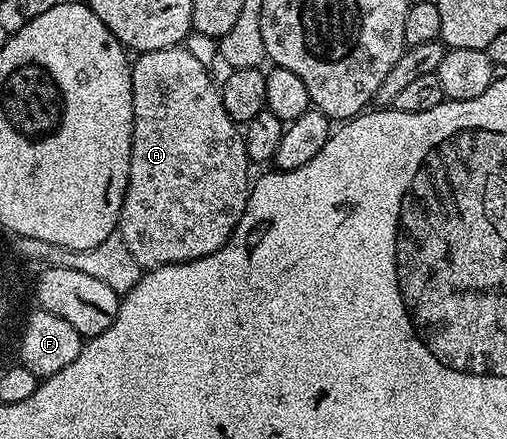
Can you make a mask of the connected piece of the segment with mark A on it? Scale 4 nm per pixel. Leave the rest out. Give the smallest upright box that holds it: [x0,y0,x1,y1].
[118,45,250,269]

